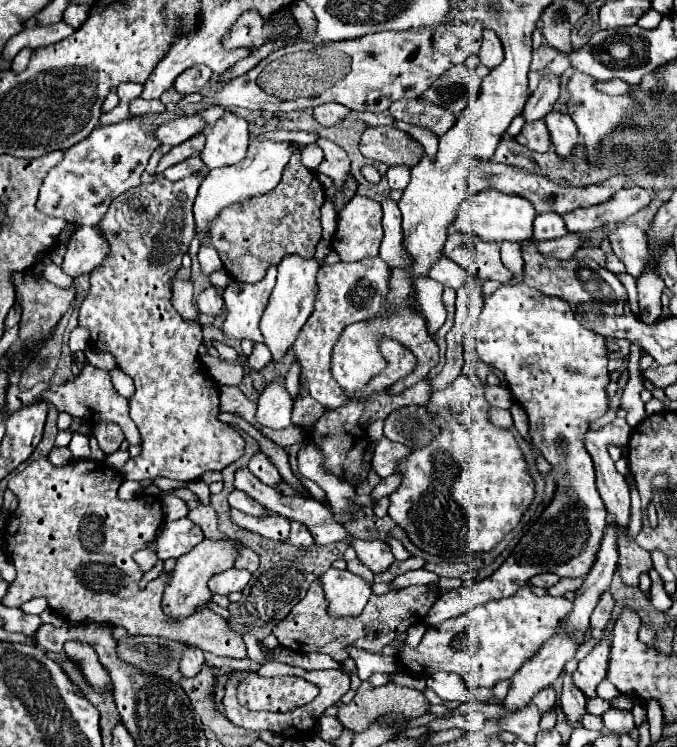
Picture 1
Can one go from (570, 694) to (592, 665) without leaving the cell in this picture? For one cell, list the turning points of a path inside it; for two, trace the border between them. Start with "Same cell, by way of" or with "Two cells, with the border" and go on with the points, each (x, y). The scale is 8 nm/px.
Two cells, with the border (581, 659), (580, 663), (578, 663), (578, 669), (572, 673), (572, 683), (582, 691), (587, 700)

